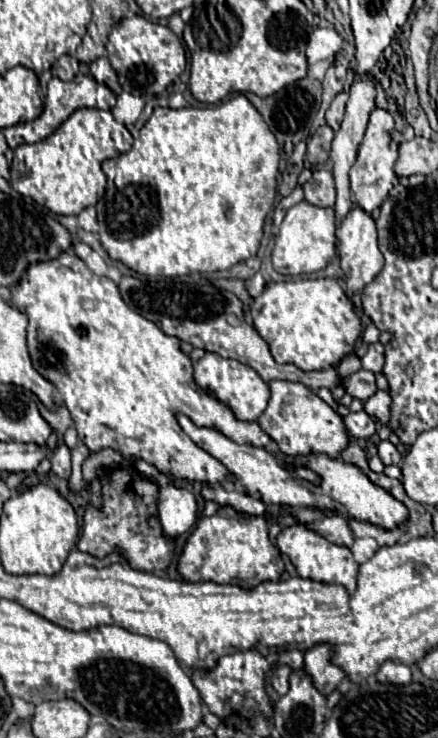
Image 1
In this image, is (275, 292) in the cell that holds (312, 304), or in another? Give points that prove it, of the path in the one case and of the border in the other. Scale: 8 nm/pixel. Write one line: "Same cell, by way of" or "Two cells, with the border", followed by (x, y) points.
Same cell, by way of (292, 317), (281, 300)

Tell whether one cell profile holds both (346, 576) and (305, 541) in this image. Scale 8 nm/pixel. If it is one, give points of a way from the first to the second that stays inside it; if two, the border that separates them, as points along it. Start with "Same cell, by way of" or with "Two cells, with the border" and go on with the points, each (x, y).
Same cell, by way of (341, 578), (339, 570), (319, 573)

